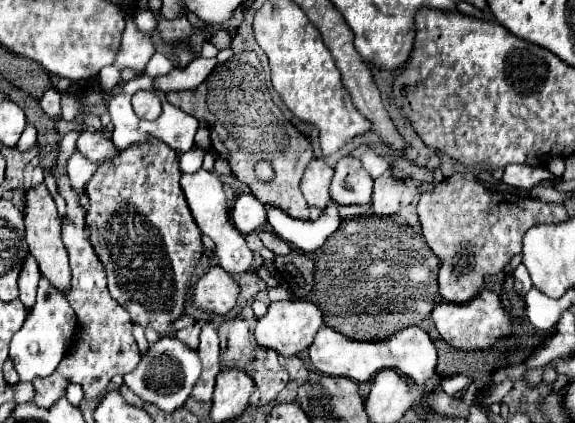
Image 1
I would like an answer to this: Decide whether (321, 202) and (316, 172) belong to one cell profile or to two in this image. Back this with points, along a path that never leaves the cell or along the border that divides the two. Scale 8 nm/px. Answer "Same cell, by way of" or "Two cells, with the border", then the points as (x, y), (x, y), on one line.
Same cell, by way of (318, 187)

